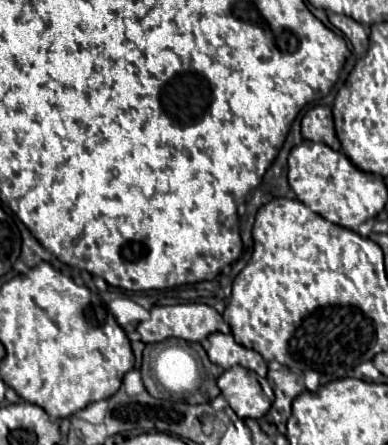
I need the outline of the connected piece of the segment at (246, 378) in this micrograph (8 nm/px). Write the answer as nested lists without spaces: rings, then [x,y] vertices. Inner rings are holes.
[[[231,367],[219,379],[217,387],[229,407],[241,419],[259,419],[269,411],[275,399],[266,378],[244,367]]]

